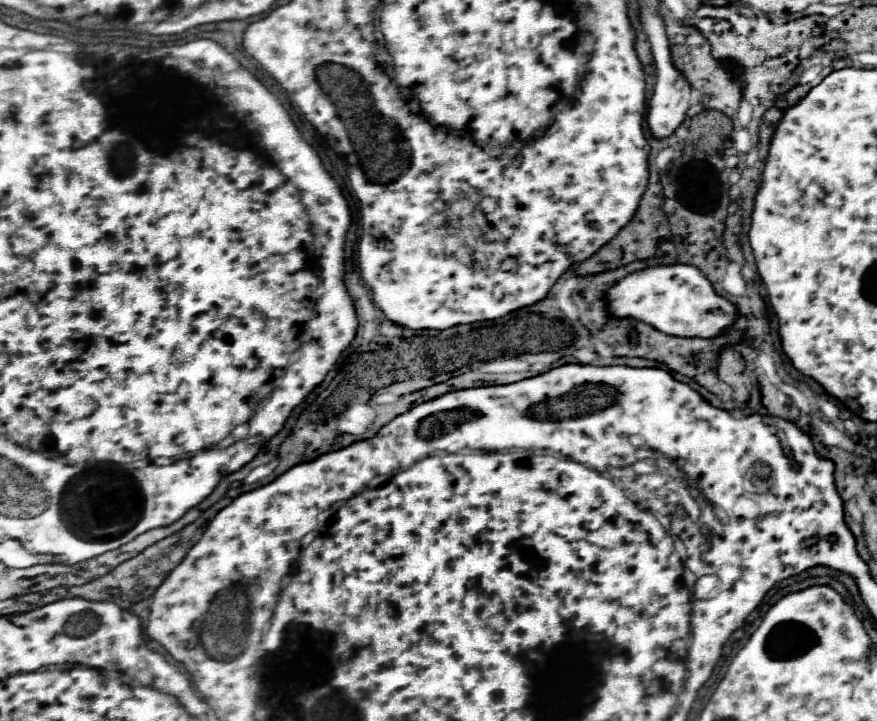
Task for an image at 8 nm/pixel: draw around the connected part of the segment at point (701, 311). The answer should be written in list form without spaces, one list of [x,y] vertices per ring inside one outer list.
[[[650,266],[632,272],[604,294],[614,318],[634,318],[670,336],[712,338],[736,318],[736,308],[718,296],[708,278],[696,266]]]

